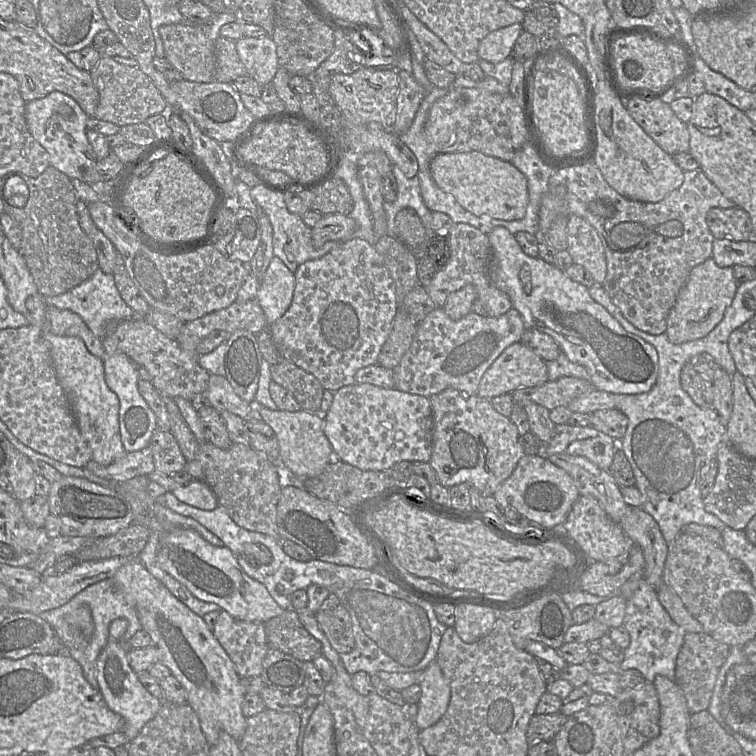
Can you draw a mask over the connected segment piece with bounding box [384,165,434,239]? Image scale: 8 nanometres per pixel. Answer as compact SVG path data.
M393 165L392 172L397 183L397 198L393 202L384 201L387 235L398 238L398 230L395 224L396 215L404 208L412 208L427 230L428 239L429 235L434 233L432 231L432 211L427 208L422 199L418 175L409 179L396 165Z

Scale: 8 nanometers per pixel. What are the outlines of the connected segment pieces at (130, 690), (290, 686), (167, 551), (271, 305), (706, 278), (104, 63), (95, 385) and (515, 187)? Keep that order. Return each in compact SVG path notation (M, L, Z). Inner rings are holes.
M118 618L111 622L108 642L98 655L96 665L99 691L109 709L124 719L122 732L131 742L137 737L145 724L157 715L163 702L147 691L139 681L137 673L129 665L128 651L131 648L123 642L127 627L128 621L124 618Z
M269 648L260 676L266 686L289 693L304 683L304 662L277 649Z
M174 527L163 533L158 544L157 561L196 598L219 605L236 619L266 623L284 612L266 586L244 572L237 556L228 547L213 546L193 529Z
M274 256L260 282L256 295L269 326L288 310L293 299L294 289L294 273L281 259Z
M713 258L695 266L680 290L667 319L666 334L674 344L705 337L723 319L737 291L738 282L732 267L719 267Z
M101 57L89 73L99 94L99 103L94 114L96 119L125 126L145 122L152 115L174 110L151 79L138 67L125 66L109 57Z
M46 333L51 356L60 385L65 391L78 428L89 444L92 460L102 466L111 464L127 452L119 429L119 399L105 381L103 360L91 354L82 339Z
M479 151L437 154L430 163L435 184L452 195L467 211L494 219L521 220L529 204L528 183L525 175L511 162L485 155Z

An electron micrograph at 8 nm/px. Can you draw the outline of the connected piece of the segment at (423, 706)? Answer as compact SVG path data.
M436 661L431 662L424 670L423 680L419 685L421 697L417 703L415 725L419 730L423 730L437 723L445 714L451 698L451 689Z

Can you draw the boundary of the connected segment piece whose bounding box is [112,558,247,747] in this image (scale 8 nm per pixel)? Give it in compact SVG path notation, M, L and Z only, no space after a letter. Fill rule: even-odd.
M138 558L121 566L112 579L135 608L142 629L153 639L160 652L159 662L166 665L186 689L188 704L199 718L209 747L216 745L222 731L239 741L247 728L247 718L242 713L246 691L232 660L204 618L177 599Z

